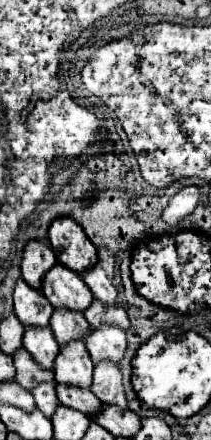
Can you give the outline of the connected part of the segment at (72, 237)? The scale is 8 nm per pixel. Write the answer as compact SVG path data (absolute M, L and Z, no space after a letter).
M59 216L51 222L49 242L57 262L75 272L83 272L87 266L97 264L95 246L85 236L83 228L69 216Z

